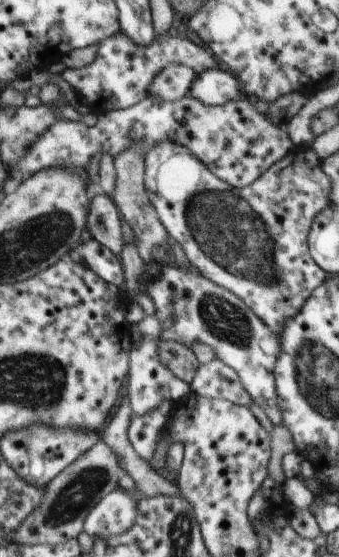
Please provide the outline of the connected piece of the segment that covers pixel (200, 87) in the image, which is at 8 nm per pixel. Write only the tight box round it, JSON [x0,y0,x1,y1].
[188,68,239,106]

